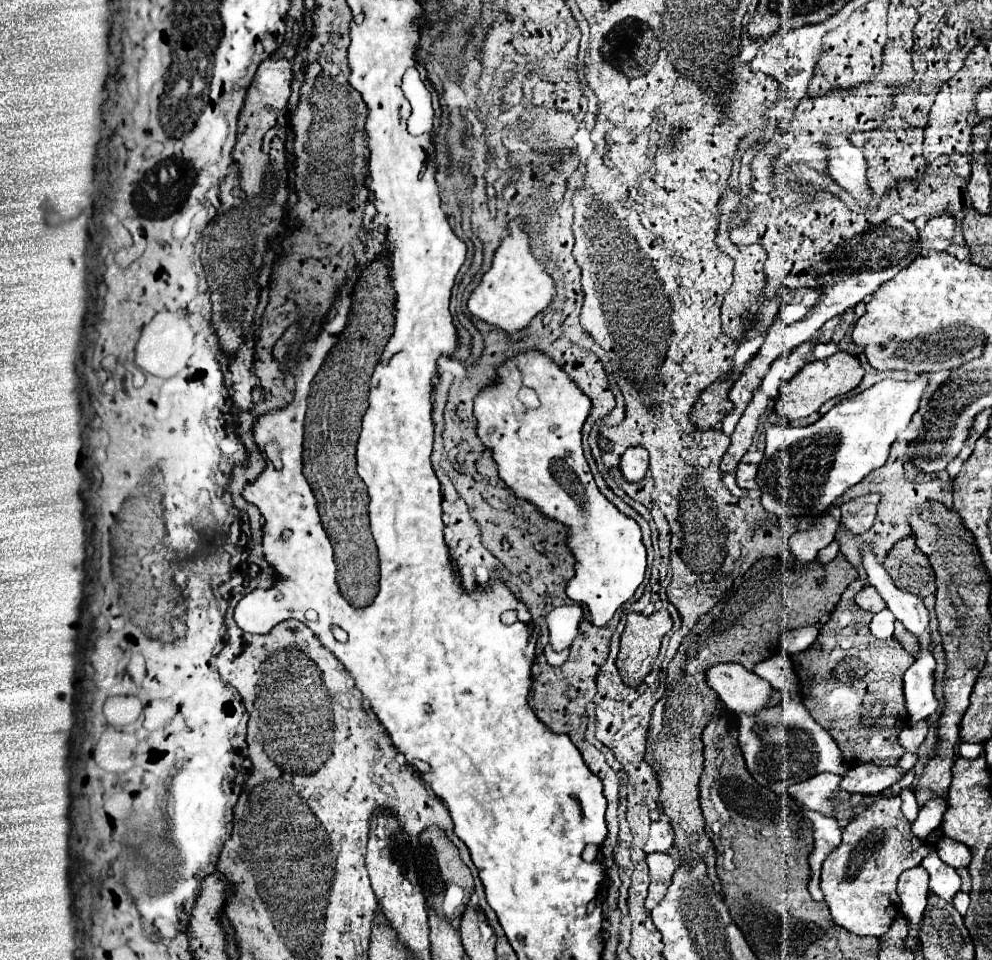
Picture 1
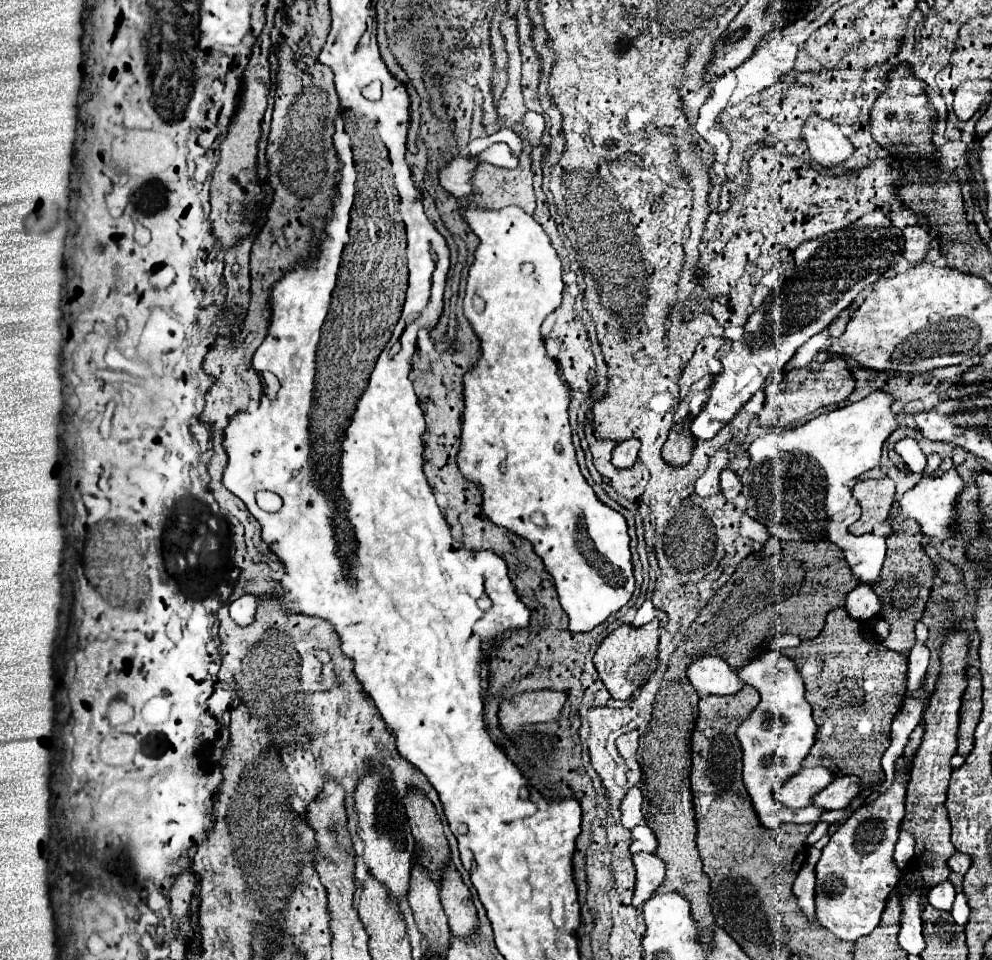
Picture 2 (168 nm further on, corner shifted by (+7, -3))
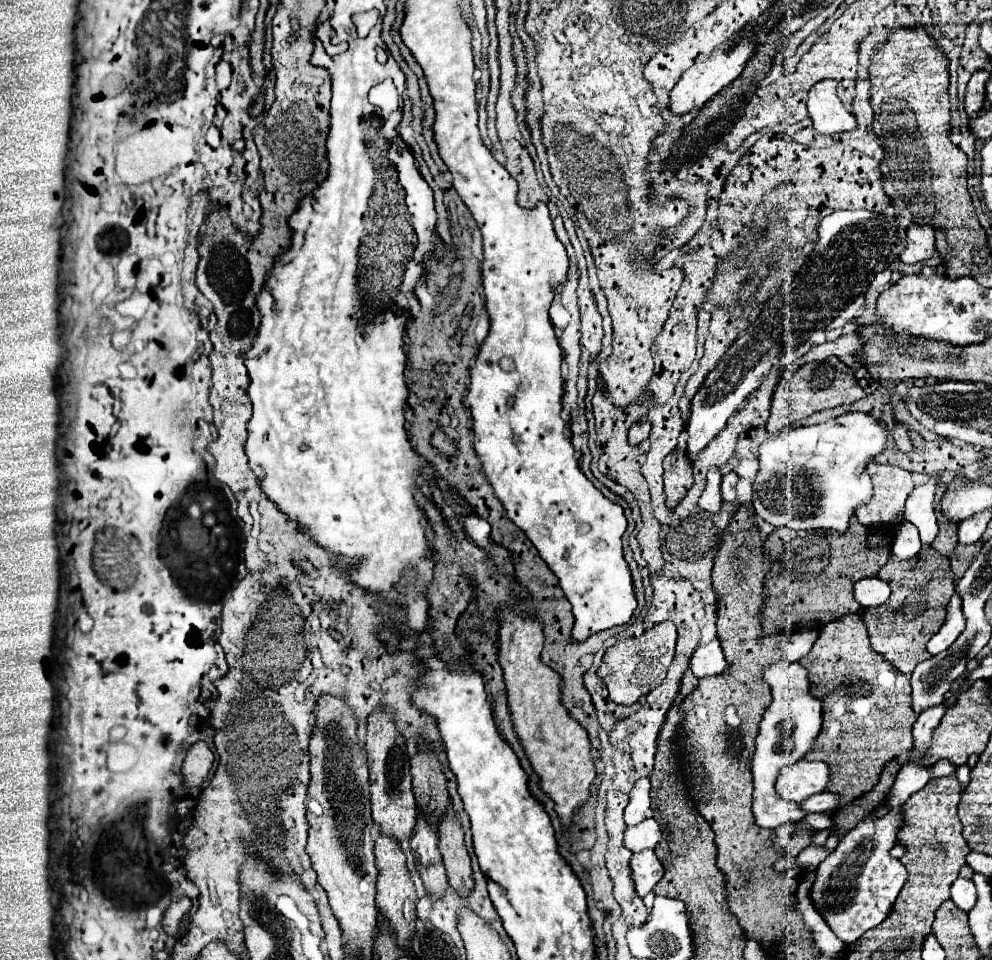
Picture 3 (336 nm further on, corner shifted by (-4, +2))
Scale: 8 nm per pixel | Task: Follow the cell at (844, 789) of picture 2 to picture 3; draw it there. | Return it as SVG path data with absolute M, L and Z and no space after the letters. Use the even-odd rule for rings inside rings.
M823 791L823 793L817 793L813 797L807 797L803 803L799 803L799 807L807 813L823 813L823 811L837 807L837 795Z

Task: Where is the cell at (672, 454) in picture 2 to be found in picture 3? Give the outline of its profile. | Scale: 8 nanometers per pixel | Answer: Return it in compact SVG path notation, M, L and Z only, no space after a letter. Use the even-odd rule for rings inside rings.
M673 451L669 453L669 457L665 457L663 479L665 479L665 495L667 495L665 505L673 509L693 485L691 461L685 459L683 451Z

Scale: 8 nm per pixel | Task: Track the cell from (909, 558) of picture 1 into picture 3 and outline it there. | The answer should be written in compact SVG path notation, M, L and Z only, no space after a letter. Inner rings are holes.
M933 549L921 551L913 559L901 561L895 555L883 565L877 573L891 587L891 597L881 607L873 607L871 611L863 611L863 621L867 625L871 649L883 655L893 667L901 673L913 673L915 665L929 659L927 643L941 629L945 621L945 607L955 593L953 573L949 559L939 555Z

